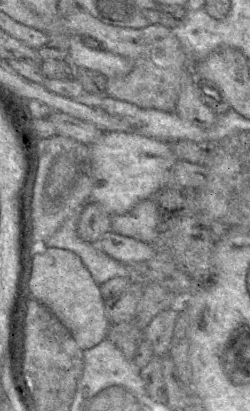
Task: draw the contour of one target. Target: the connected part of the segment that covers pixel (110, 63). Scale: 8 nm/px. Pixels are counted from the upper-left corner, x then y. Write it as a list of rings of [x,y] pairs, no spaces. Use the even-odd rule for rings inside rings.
[[[70,36],[68,60],[74,66],[97,71],[107,78],[122,77],[132,71],[133,63],[130,59],[105,50],[89,49],[85,45],[83,45],[81,39],[81,36]]]

